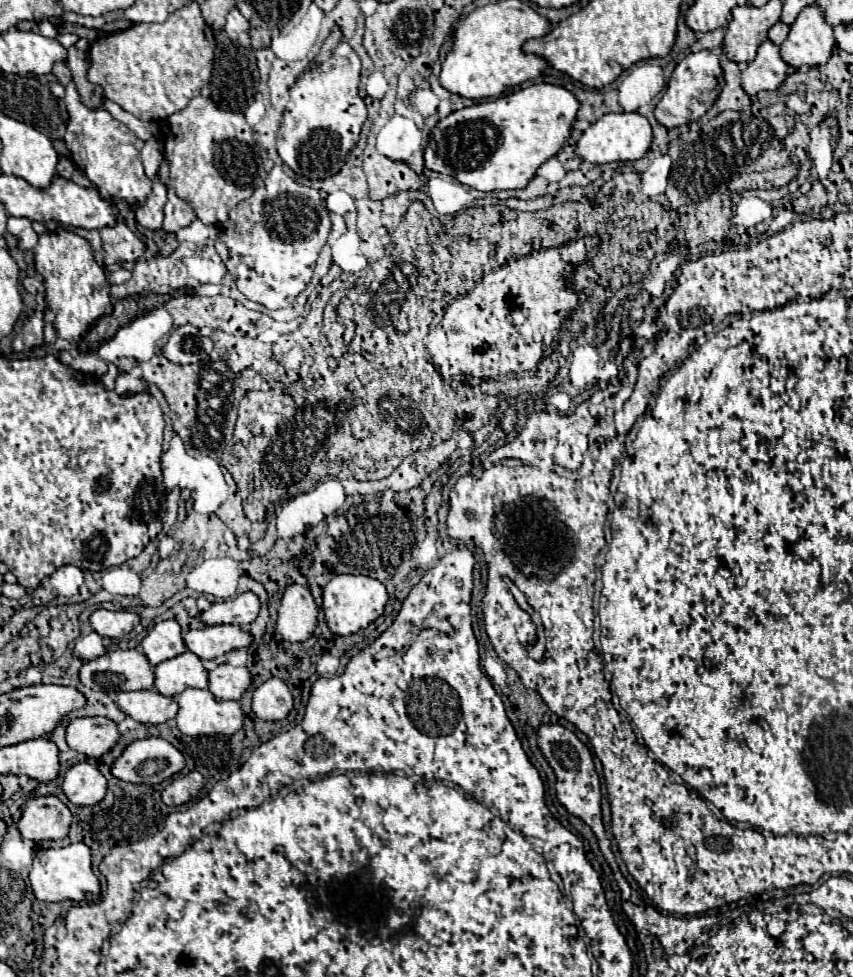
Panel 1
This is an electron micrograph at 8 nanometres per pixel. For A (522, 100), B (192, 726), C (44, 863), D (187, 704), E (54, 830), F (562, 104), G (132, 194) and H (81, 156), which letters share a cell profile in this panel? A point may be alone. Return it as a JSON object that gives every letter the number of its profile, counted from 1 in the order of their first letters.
{"A":1,"B":2,"C":3,"D":2,"E":4,"F":1,"G":5,"H":5}

